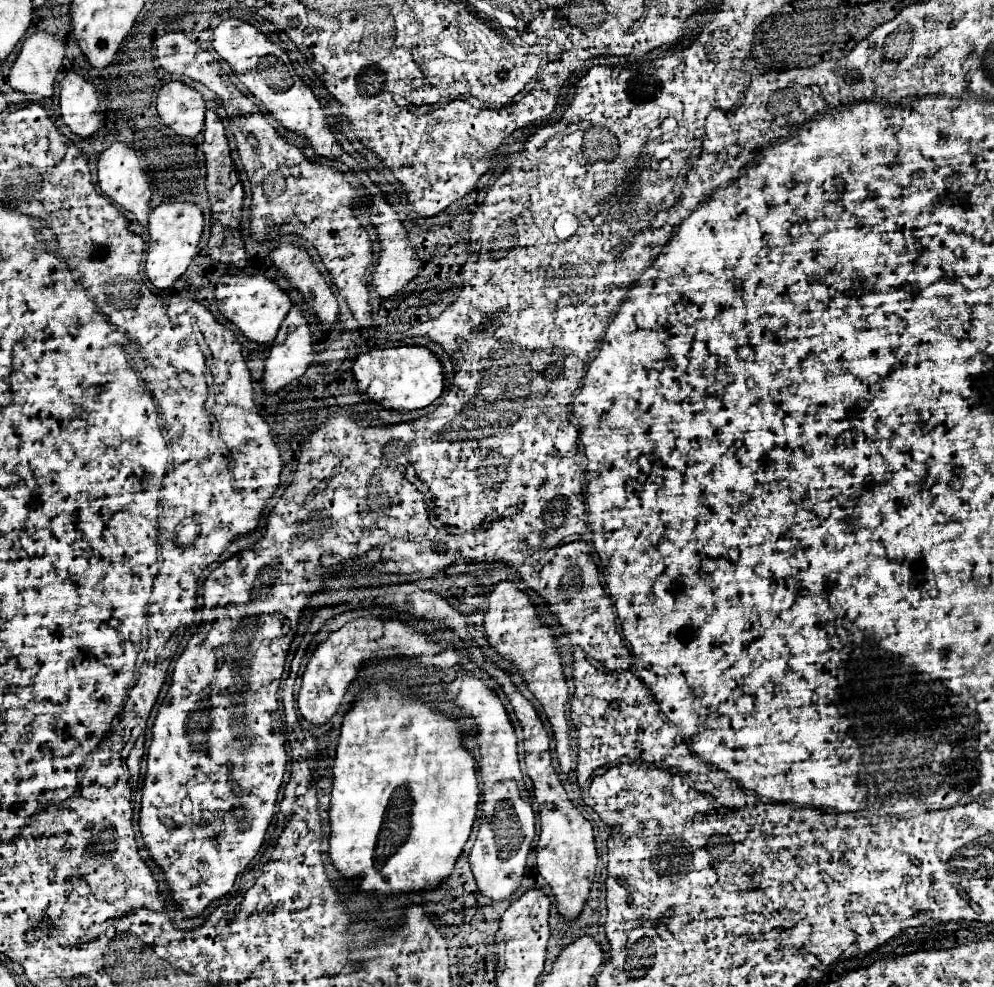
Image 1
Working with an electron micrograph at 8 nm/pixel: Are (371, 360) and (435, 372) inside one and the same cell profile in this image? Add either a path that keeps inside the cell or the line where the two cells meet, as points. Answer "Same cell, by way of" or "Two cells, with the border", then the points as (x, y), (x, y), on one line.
Same cell, by way of (397, 384), (408, 378)

